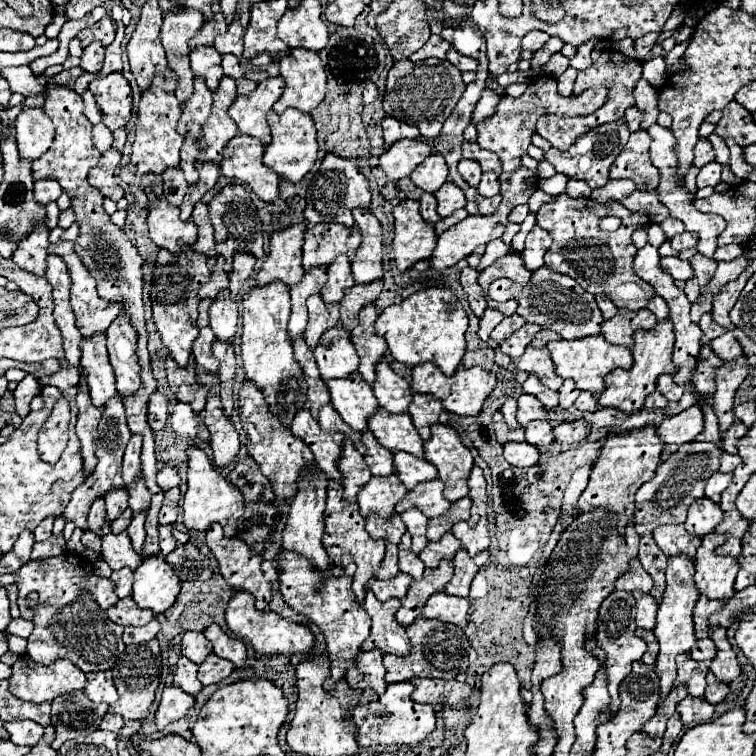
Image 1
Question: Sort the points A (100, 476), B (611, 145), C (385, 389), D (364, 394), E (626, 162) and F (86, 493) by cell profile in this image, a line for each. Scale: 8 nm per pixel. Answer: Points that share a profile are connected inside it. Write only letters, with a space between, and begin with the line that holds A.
A F
B
C
D
E

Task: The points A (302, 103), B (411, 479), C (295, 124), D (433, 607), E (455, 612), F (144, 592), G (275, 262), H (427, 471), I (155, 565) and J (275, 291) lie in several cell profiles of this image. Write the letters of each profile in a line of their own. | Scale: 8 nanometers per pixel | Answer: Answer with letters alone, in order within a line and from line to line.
A
B H
C
D E
F I
G
J

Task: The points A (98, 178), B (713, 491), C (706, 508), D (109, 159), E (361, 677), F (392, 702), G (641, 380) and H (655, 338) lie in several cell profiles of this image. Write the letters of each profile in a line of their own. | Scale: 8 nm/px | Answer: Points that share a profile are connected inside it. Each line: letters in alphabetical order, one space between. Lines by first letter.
A D
B
C
E
F
G H

